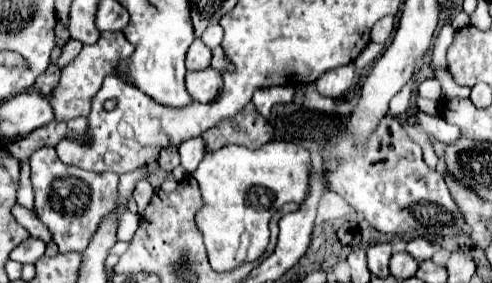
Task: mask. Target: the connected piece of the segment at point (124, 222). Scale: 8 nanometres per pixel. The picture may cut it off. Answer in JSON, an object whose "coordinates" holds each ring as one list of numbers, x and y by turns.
{"coordinates":[[129,209,123,211,123,215,119,215,119,231,117,231,119,241,131,241,133,233,137,231,137,221,139,217,133,215]]}

